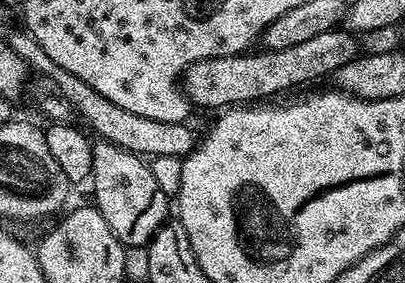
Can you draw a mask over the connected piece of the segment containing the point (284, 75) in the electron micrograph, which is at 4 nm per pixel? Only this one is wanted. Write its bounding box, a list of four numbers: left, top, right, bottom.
[181,28,359,110]

